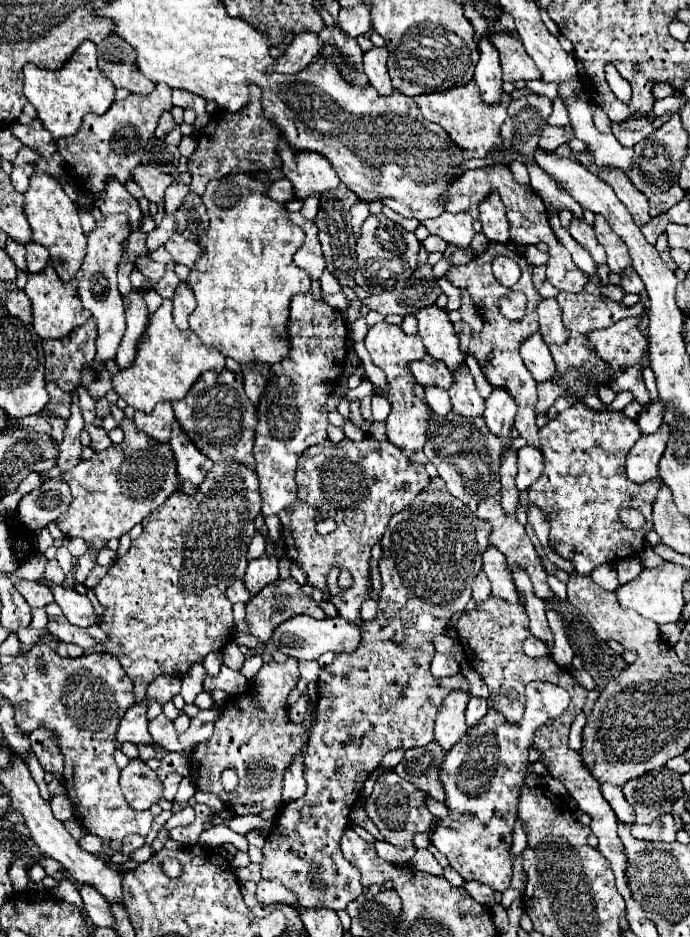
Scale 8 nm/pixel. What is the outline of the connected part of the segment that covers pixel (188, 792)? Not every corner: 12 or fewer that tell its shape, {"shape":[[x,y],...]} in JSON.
{"shape":[[182,778],[174,802],[186,804],[196,792],[192,778]]}

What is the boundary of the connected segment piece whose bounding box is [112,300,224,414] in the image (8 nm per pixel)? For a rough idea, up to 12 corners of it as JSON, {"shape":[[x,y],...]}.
{"shape":[[172,302],[152,314],[134,364],[112,378],[150,414],[182,400],[224,356],[178,330]]}

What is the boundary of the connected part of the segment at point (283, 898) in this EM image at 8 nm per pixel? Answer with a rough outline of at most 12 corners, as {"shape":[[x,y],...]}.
{"shape":[[262,880],[256,896],[262,904],[294,906],[294,894],[280,880]]}

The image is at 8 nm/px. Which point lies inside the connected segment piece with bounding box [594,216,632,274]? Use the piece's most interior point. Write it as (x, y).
(618, 258)

